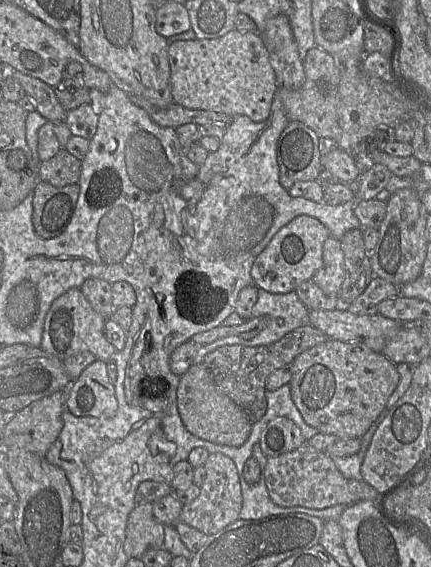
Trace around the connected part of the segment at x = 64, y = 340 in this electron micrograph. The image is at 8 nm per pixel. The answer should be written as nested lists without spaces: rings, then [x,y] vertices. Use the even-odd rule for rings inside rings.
[[[72,288],[53,301],[45,317],[40,347],[62,361],[80,352],[90,352],[98,360],[109,361],[117,350],[105,336],[105,323],[106,318],[92,308],[81,288]]]

